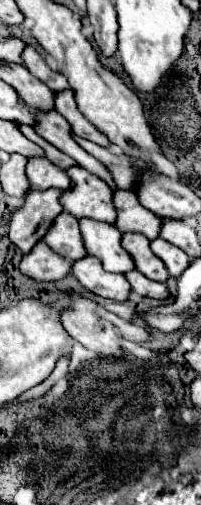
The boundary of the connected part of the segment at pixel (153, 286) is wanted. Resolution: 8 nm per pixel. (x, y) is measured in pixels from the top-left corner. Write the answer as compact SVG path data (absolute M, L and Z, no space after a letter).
M137 269L127 271L127 273L125 273L125 279L129 281L131 289L133 289L135 293L139 293L141 297L149 297L149 299L165 299L165 297L169 297L169 291L167 291L165 283L147 279L147 277L141 275Z

